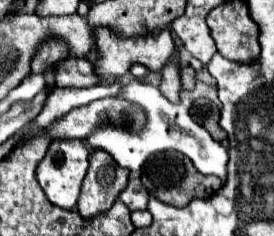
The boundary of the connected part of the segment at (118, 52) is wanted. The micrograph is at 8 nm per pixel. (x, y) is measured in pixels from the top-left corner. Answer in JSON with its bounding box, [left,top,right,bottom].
[92,27,176,85]

